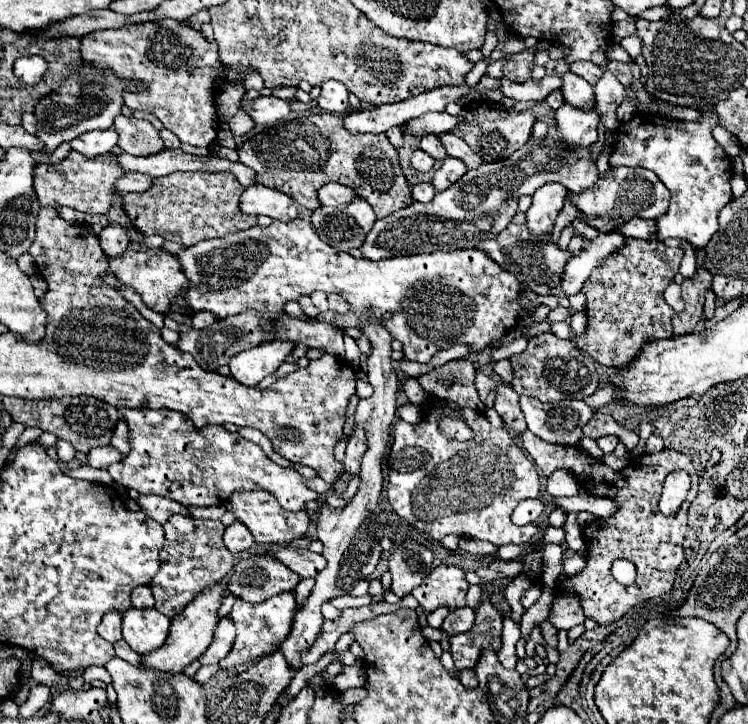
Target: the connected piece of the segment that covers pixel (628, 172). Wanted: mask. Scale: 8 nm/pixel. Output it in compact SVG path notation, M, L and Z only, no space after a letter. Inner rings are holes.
M611 167L605 179L597 181L595 189L589 189L573 201L583 211L583 221L597 227L599 231L613 231L621 223L631 221L633 217L651 219L651 205L669 205L669 189L645 169L629 169L629 167Z

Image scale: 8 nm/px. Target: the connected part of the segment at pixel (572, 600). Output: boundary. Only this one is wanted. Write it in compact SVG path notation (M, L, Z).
M559 591L551 607L551 623L557 629L571 629L585 621L581 599L577 593Z

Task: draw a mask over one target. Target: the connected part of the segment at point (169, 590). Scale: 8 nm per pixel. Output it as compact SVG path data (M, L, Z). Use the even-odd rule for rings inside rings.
M173 515L169 523L165 523L163 527L165 527L165 545L159 551L161 569L151 581L151 591L155 597L155 609L173 619L207 585L221 581L233 569L235 557L223 543L225 525L221 521Z

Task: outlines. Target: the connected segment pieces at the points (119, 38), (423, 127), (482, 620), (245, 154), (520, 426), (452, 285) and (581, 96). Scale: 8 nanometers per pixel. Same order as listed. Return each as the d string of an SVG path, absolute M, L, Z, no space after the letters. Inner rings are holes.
M159 19L137 25L125 25L119 29L103 29L93 31L81 37L81 57L87 65L99 71L113 71L123 83L129 85L145 85L143 91L125 91L125 107L131 111L149 111L153 113L169 131L173 131L181 143L189 143L195 147L211 147L217 139L219 129L219 113L215 95L221 85L243 85L245 89L263 89L263 79L257 71L237 71L221 63L217 43L205 39L205 35L179 19Z
M445 111L441 113L429 113L429 115L421 115L421 119L411 119L407 123L405 133L413 133L413 135L427 135L427 133L443 133L443 131L451 131L457 125L461 125L463 121L455 115L449 115Z
M483 599L475 609L473 629L451 637L451 655L459 671L475 669L483 649L491 651L501 649L501 639L499 639L501 623L503 623L503 611L491 599Z
M307 115L275 127L265 127L255 131L237 153L239 161L255 171L255 183L277 189L311 211L319 207L319 187L331 181L353 187L359 197L369 201L379 219L413 203L395 147L389 143L387 135L353 135L345 129L341 115Z
M497 381L497 397L495 397L495 409L501 415L501 419L505 421L507 427L515 429L517 433L525 433L525 419L523 419L523 411L519 407L519 395L513 391L513 387L505 381Z
M295 219L289 223L273 221L269 227L251 227L241 233L233 233L221 239L201 241L185 251L177 253L181 259L185 275L191 279L191 287L185 293L185 301L191 311L211 311L217 319L243 313L245 309L257 309L261 317L273 319L283 313L285 301L297 301L301 295L311 295L313 291L341 293L355 315L361 319L365 313L375 313L383 319L393 339L403 343L403 353L409 361L429 363L429 359L453 343L471 345L481 351L489 343L501 339L513 327L517 327L521 313L537 309L533 301L523 293L523 285L503 267L499 267L481 249L459 249L459 251L435 251L409 257L389 257L381 261L369 261L365 257L351 257L317 237L311 223Z
M567 71L563 75L563 87L561 87L561 93L563 93L563 99L567 105L571 107L577 107L577 109L583 109L583 111L589 111L589 109L595 109L595 95L593 95L593 87L577 77L575 73Z

